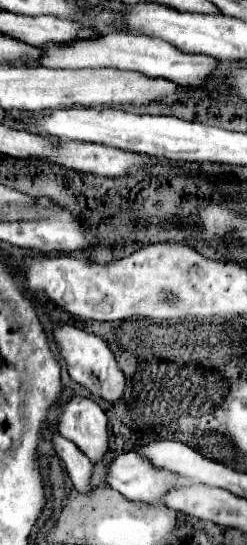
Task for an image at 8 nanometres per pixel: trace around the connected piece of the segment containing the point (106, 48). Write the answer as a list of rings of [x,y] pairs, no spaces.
[[[106,33],[96,39],[82,39],[82,41],[70,41],[62,45],[46,45],[40,47],[42,55],[36,59],[40,67],[48,69],[100,69],[100,67],[112,67],[122,71],[136,71],[146,77],[164,77],[168,81],[174,81],[178,85],[202,85],[206,77],[214,71],[216,59],[208,55],[190,55],[180,53],[178,49],[172,49],[172,45],[166,45],[166,41],[156,41],[156,37],[144,37],[134,33]]]

